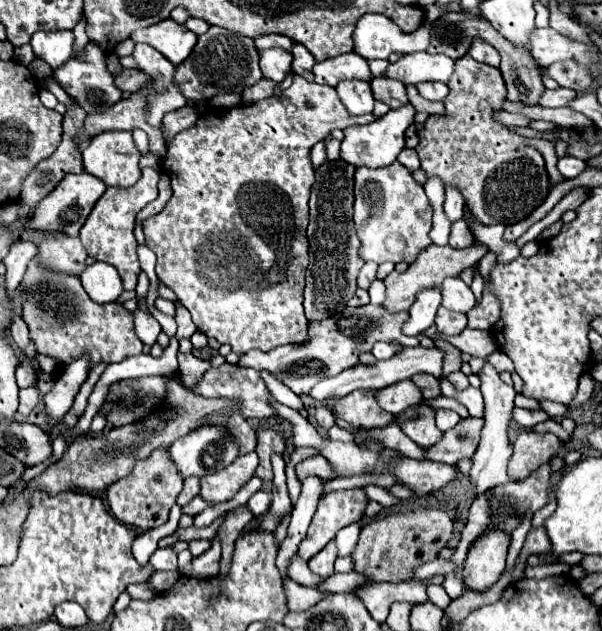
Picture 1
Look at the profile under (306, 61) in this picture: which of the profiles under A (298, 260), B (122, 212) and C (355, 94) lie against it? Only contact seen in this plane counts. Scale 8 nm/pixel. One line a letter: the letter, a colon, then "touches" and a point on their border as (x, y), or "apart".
A: touches (303, 77)
B: apart
C: apart

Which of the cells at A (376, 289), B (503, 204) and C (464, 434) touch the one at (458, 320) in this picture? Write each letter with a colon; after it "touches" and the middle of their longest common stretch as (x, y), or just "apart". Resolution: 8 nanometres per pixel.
A: apart
B: apart
C: apart

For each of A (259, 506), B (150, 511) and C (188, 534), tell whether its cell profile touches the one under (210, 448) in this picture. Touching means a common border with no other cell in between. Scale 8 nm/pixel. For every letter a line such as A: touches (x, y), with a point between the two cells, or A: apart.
A: apart
B: touches (173, 465)
C: apart

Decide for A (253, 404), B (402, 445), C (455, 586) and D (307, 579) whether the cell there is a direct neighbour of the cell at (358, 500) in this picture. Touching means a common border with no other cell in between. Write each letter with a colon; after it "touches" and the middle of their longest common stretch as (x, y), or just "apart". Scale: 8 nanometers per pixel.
A: apart
B: apart
C: apart
D: touches (302, 558)

